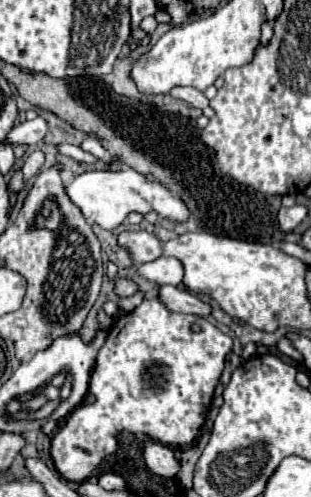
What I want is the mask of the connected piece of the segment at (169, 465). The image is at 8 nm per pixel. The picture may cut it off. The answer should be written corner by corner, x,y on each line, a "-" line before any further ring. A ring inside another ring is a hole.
147,440
143,446
143,458
147,468
163,478
173,478
179,472
179,462
175,460
173,450
161,442

